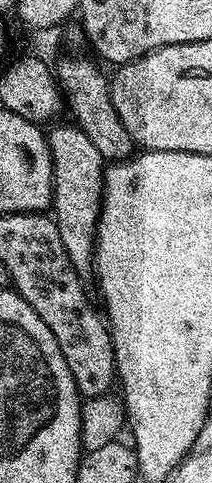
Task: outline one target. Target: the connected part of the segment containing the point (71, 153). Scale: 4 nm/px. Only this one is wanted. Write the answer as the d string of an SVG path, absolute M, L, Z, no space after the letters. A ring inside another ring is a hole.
M77 125L56 127L47 132L48 148L52 154L52 206L51 214L62 233L62 245L66 245L68 256L76 270L81 273L91 272L96 254L96 227L100 224L100 206L104 204L104 177L106 160L98 153L97 146Z

